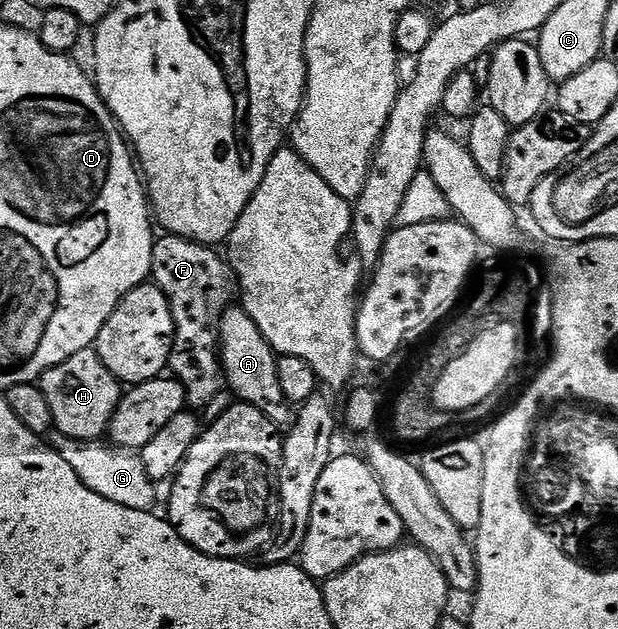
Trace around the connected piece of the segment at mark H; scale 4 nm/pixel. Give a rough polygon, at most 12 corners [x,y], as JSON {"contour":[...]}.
{"contour":[[94,348],[41,378],[55,429],[98,442],[124,386]]}

